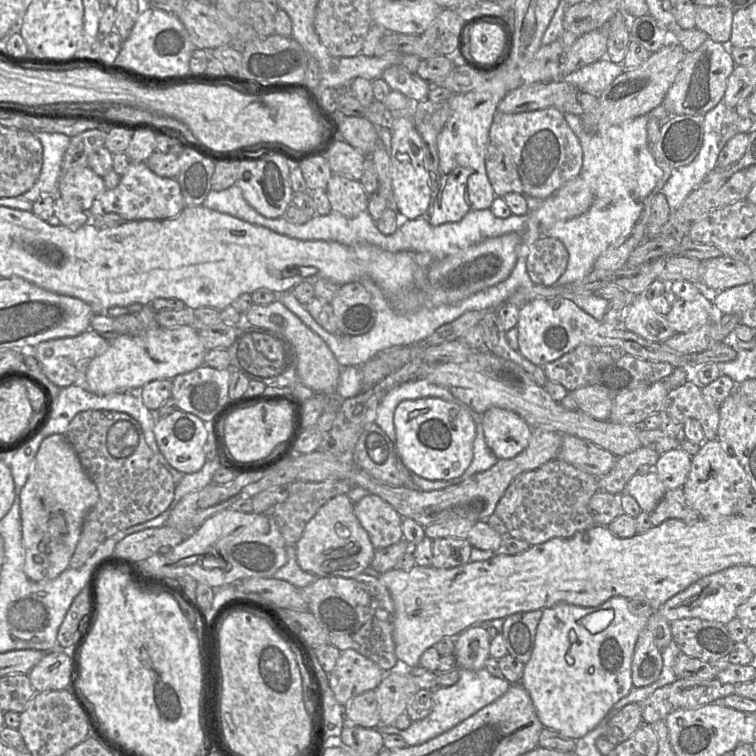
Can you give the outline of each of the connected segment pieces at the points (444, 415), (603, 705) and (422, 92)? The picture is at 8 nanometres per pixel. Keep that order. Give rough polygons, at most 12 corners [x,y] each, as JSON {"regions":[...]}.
{"regions":[[[440,398],[395,409],[396,455],[427,480],[461,476],[475,422]],[[628,599],[544,608],[520,684],[578,740],[632,690]],[[402,65],[381,75],[411,101],[427,100],[431,84]]]}

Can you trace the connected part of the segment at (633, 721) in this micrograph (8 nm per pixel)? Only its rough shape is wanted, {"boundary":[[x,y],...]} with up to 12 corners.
{"boundary":[[639,703],[620,709],[605,735],[615,745],[629,739],[643,723]]}

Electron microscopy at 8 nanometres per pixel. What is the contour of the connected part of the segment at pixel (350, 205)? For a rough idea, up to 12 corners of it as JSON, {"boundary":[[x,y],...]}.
{"boundary":[[333,174],[325,189],[331,209],[347,217],[367,211],[359,180]]}

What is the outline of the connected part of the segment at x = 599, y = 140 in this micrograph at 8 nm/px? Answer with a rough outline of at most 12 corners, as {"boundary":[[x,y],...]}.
{"boundary":[[649,114],[589,134],[580,177],[594,198],[584,214],[542,236],[568,264],[555,284],[584,279],[631,234],[663,176],[647,144]]}

